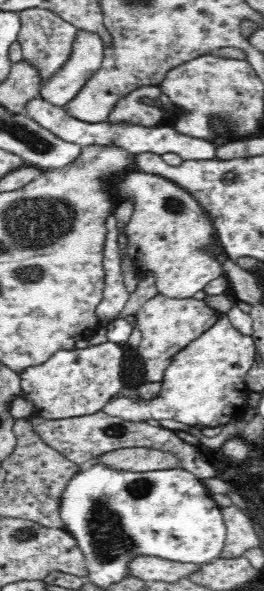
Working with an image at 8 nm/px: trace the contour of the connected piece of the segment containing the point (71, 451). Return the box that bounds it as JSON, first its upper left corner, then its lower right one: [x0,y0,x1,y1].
[31,411,217,478]

